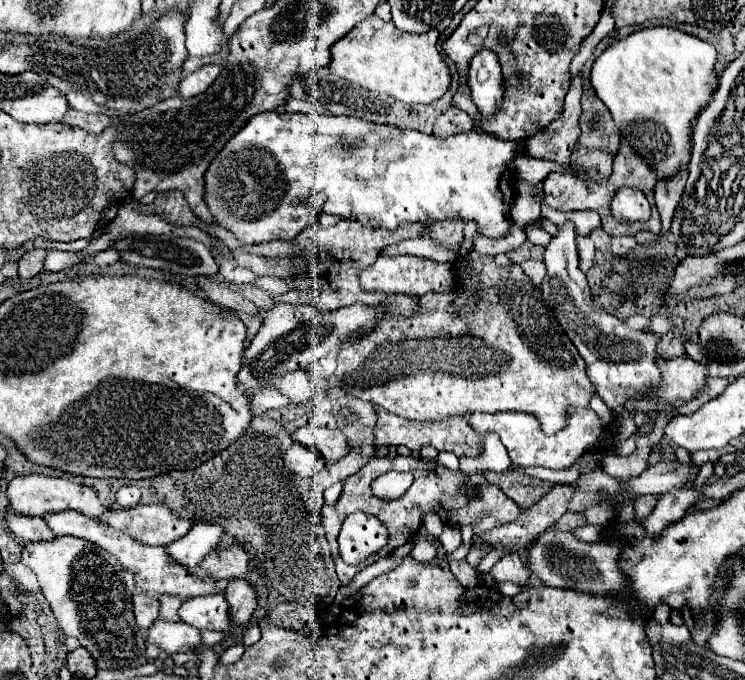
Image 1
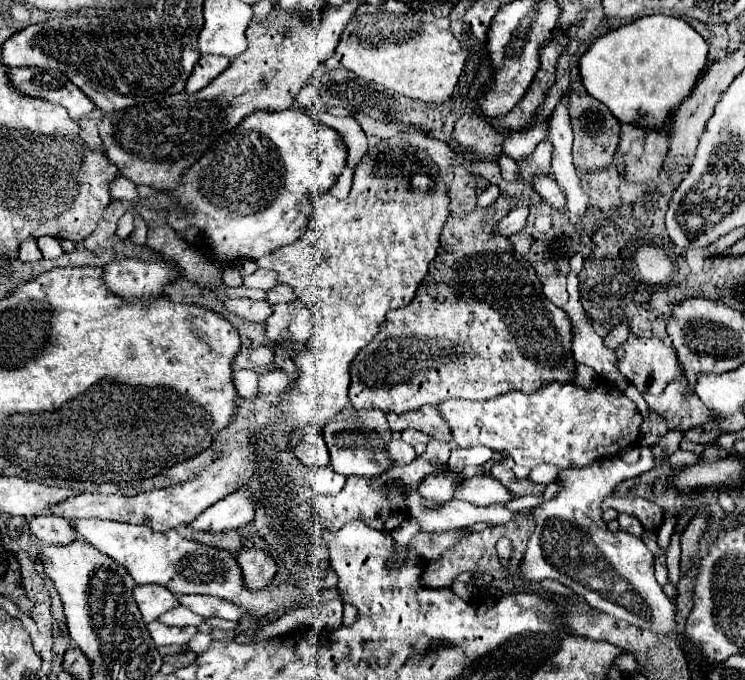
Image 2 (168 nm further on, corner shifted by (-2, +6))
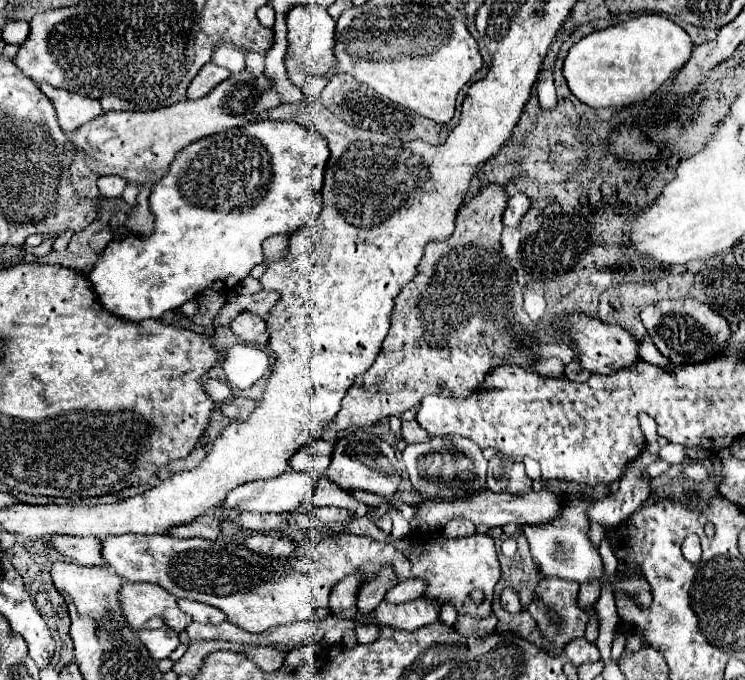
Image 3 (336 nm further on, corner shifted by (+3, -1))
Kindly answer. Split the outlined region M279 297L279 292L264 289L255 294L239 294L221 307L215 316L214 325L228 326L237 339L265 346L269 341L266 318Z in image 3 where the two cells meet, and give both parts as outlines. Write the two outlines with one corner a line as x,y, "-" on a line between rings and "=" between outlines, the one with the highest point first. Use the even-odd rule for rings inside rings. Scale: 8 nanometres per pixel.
260,290
255,294
237,295
232,301
226,301
221,307
214,319
214,325
223,325
230,327
230,321
233,317
240,314
241,311
249,311
258,314
261,318
269,317
269,312
275,307
280,294
276,291
=
241,311
239,315
230,321
230,329
237,339
265,346
269,341
269,332
266,328
266,319
249,311

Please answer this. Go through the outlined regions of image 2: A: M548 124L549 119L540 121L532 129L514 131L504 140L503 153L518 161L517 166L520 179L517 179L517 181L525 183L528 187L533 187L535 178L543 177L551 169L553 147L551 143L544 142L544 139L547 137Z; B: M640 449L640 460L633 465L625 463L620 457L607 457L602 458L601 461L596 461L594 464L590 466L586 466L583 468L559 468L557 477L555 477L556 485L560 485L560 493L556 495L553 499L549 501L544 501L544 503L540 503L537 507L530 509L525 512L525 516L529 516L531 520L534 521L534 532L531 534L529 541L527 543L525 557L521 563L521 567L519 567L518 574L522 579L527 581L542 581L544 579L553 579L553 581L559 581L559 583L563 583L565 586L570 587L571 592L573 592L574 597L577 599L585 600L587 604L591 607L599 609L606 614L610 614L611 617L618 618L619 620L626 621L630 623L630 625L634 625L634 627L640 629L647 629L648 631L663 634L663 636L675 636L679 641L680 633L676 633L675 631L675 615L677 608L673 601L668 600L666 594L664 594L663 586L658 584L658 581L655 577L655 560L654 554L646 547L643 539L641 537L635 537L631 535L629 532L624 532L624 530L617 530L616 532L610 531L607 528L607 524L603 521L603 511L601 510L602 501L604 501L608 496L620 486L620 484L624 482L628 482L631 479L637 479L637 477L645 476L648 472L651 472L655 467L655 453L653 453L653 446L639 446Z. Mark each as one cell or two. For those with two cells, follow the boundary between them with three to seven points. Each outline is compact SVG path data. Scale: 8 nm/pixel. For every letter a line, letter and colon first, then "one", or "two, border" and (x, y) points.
A: two, border (543, 141), (540, 141), (518, 161)
B: one

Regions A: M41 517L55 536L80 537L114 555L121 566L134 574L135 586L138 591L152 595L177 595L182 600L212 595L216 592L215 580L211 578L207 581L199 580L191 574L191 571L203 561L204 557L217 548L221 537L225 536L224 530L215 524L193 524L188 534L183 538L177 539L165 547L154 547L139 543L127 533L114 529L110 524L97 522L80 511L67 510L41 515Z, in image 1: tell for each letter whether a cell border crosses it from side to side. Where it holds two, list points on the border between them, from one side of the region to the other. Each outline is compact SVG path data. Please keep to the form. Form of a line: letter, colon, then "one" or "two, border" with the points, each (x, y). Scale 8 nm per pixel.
A: two, border (165, 547), (166, 553), (190, 572)

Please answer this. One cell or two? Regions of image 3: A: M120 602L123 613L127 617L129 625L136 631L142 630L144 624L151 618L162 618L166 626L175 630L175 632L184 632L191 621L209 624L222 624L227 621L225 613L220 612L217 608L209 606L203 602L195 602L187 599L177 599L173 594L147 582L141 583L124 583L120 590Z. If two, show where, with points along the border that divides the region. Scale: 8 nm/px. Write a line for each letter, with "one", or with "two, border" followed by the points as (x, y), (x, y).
A: two, border (177, 599), (177, 606), (192, 620)

